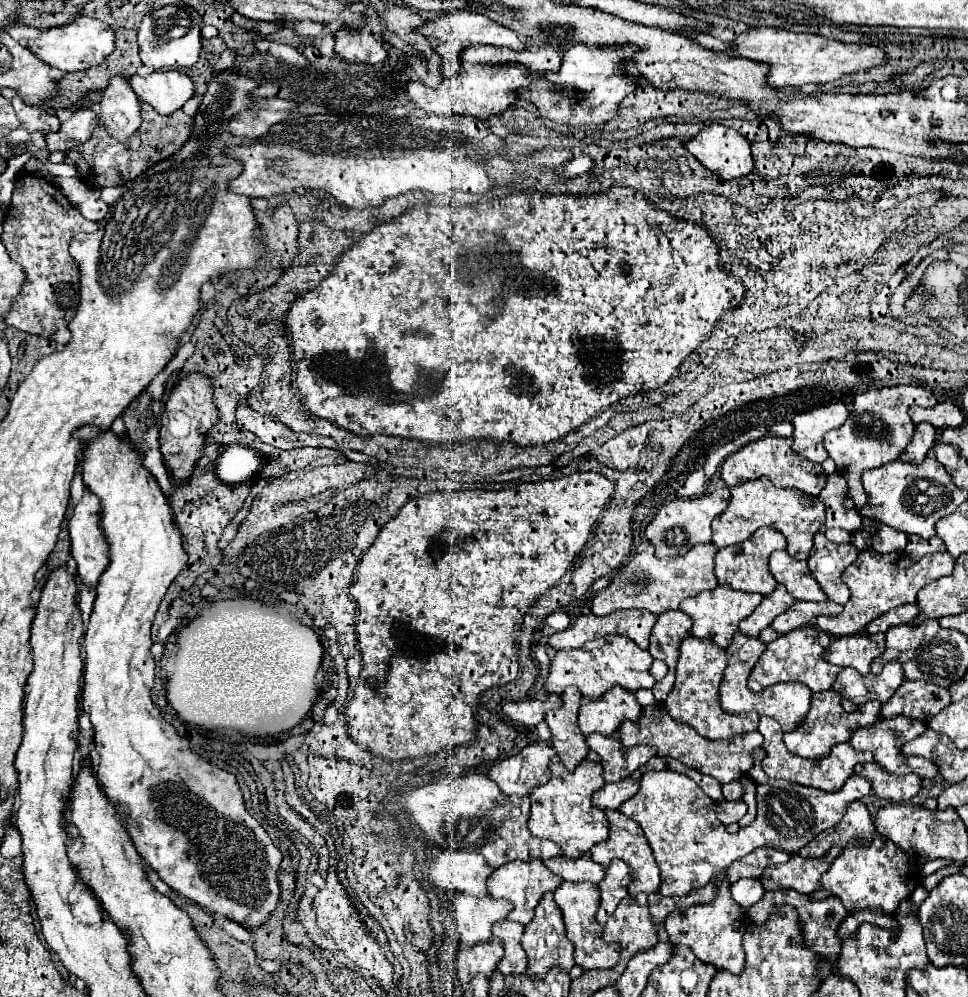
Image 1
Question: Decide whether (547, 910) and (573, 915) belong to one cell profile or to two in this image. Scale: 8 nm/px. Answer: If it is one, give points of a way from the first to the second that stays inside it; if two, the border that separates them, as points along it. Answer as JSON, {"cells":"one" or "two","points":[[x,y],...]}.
{"cells":"two","points":[[554,892],[556,903],[563,915],[566,935],[575,945],[575,964]]}

